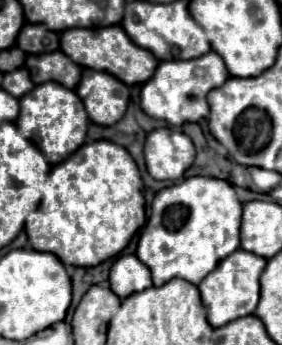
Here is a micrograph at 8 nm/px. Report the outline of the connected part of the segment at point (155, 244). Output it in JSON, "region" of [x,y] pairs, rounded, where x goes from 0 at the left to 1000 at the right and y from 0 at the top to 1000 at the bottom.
{"region":[[[663,513],[642,530],[550,559],[535,612],[543,617],[493,687],[486,745],[535,780],[550,832],[613,803],[706,826],[777,757],[848,722],[862,594],[840,577],[826,536],[791,519]]]}

